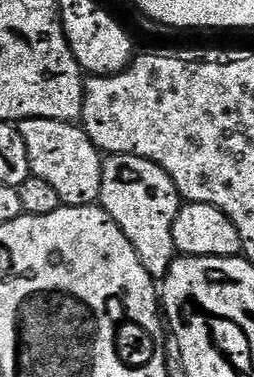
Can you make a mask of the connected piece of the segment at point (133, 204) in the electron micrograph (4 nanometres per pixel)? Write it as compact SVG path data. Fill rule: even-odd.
M108 154L101 162L101 208L119 223L119 231L127 235L131 247L135 247L135 255L139 255L139 263L155 279L163 279L178 256L175 247L175 219L183 204L179 191L154 161L143 159L139 155Z

